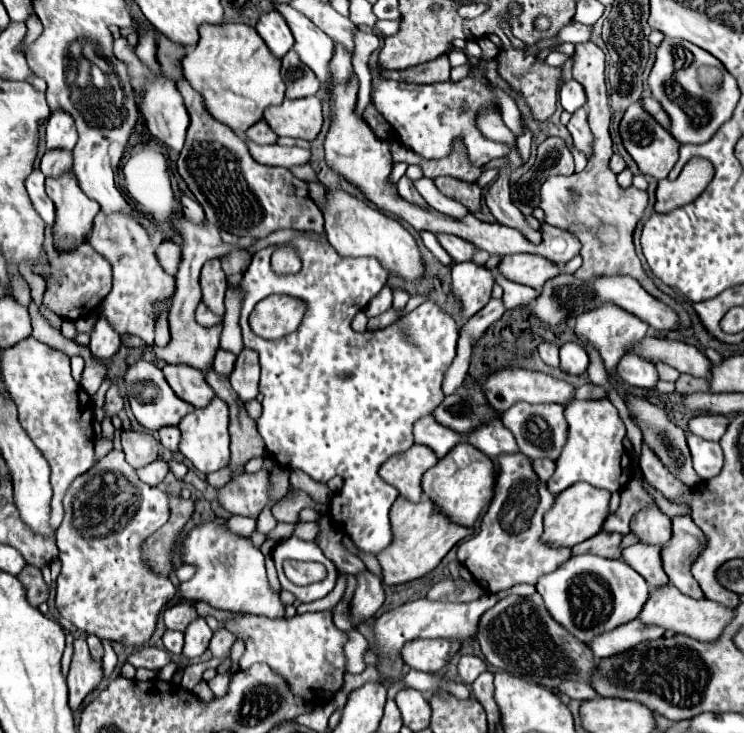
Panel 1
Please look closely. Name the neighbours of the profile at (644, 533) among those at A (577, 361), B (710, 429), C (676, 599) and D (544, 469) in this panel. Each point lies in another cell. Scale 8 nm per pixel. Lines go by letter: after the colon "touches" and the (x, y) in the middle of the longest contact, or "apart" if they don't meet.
A: apart
B: apart
C: apart
D: apart

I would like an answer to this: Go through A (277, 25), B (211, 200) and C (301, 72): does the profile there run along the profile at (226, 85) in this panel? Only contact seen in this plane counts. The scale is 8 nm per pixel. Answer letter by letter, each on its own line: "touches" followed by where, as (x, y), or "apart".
A: touches (265, 43)
B: touches (207, 108)
C: touches (282, 78)

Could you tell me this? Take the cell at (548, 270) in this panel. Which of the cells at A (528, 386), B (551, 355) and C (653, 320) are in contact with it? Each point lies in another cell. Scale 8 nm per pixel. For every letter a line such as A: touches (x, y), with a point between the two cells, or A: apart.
A: apart
B: apart
C: touches (550, 278)

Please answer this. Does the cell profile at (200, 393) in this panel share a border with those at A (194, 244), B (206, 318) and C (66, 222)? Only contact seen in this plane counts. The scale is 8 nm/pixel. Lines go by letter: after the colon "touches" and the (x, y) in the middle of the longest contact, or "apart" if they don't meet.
A: touches (189, 366)
B: apart
C: apart

